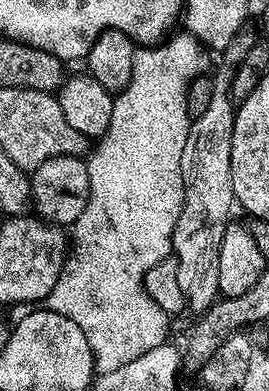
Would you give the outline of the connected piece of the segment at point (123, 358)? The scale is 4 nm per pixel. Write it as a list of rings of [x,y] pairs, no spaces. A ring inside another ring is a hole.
[[[174,32],[164,41],[158,41],[155,45],[138,48],[135,63],[131,63],[131,79],[127,83],[127,87],[114,96],[111,107],[111,123],[107,127],[107,131],[96,142],[97,150],[93,154],[91,154],[92,152],[88,154],[87,164],[91,179],[91,195],[87,199],[87,207],[83,207],[83,215],[79,215],[79,219],[71,226],[71,244],[65,259],[65,266],[59,275],[59,283],[55,283],[51,295],[47,295],[43,302],[44,308],[55,311],[59,315],[67,315],[67,319],[72,319],[78,327],[83,327],[83,335],[87,335],[87,343],[91,343],[93,364],[97,373],[115,371],[119,367],[123,367],[123,363],[131,363],[131,359],[139,359],[139,355],[147,355],[147,351],[166,344],[168,338],[165,336],[169,333],[170,314],[165,313],[163,307],[159,307],[159,303],[155,303],[155,299],[151,299],[147,295],[144,286],[145,276],[147,271],[151,271],[151,267],[155,267],[163,258],[170,256],[173,252],[173,232],[175,231],[175,223],[179,219],[179,211],[183,207],[183,179],[181,178],[183,143],[187,143],[187,131],[191,124],[186,93],[189,90],[189,83],[194,78],[210,72],[210,54],[205,46],[194,39],[189,32],[180,32]]]

